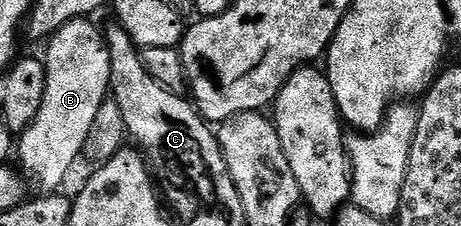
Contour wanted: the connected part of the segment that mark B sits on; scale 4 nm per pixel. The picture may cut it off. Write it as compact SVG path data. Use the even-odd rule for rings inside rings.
M90 18L74 19L61 25L61 29L46 40L45 97L37 117L33 117L33 125L17 139L18 166L43 193L55 193L62 188L59 186L81 159L85 139L102 103L109 99L109 49L104 32L100 28L98 31L91 22Z

